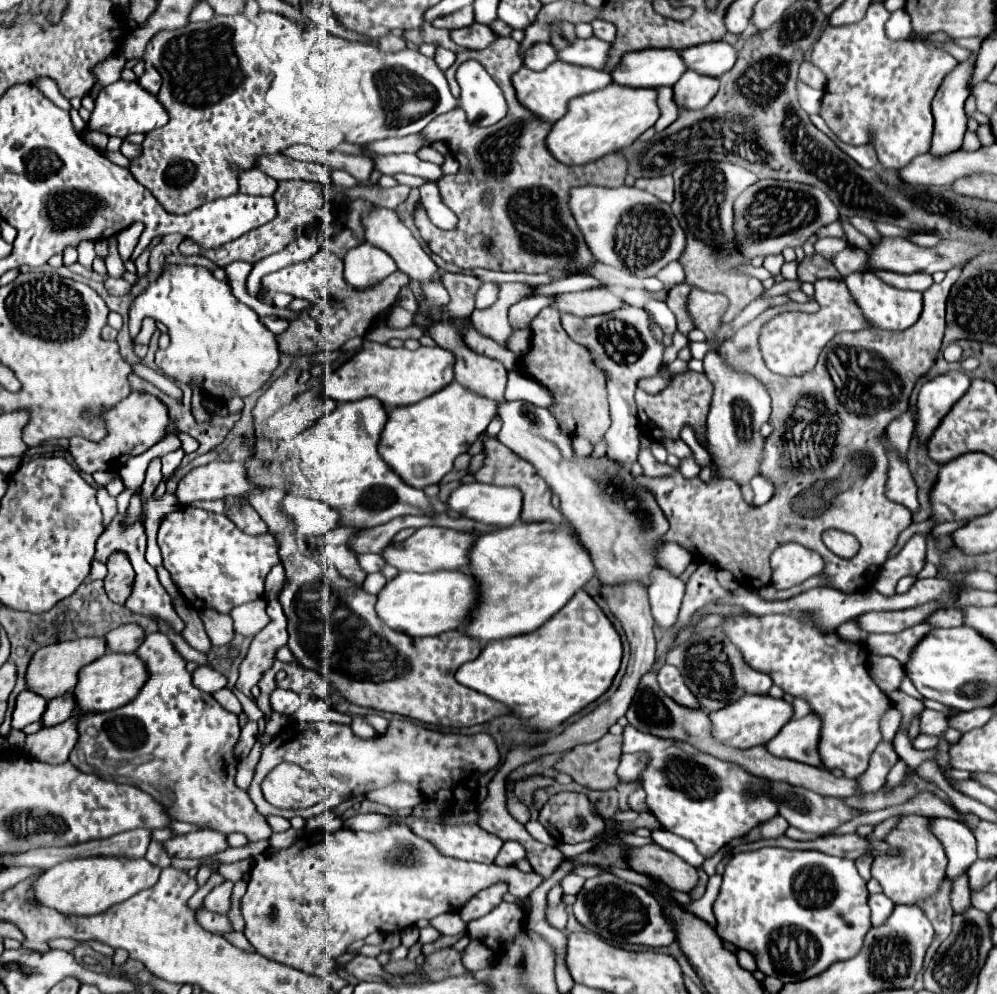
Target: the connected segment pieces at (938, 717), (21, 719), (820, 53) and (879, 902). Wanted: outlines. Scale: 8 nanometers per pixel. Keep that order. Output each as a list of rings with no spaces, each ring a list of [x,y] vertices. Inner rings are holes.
[[[925,709],[920,716],[920,733],[941,737],[948,728],[947,718],[940,712]]]
[[[23,690],[17,696],[11,726],[17,728],[17,730],[23,730],[27,724],[33,724],[33,722],[41,720],[45,708],[47,708],[47,702],[41,696],[37,696],[37,694],[29,692],[29,690]]]
[[[871,2],[865,18],[857,24],[827,24],[811,52],[811,62],[827,76],[819,114],[831,132],[853,146],[873,140],[879,164],[899,170],[929,150],[933,132],[931,100],[959,60],[925,42],[891,40],[885,34],[889,16],[883,2]]]
[[[871,894],[869,896],[869,906],[871,906],[871,922],[873,922],[873,926],[885,924],[885,920],[891,916],[891,912],[895,908],[895,904],[883,894]]]

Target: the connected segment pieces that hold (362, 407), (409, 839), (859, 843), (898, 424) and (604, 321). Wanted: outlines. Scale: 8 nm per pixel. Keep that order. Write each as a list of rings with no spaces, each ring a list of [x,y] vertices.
[[[375,398],[337,404],[293,442],[279,444],[285,452],[277,464],[261,464],[257,454],[247,458],[245,472],[259,488],[295,488],[295,496],[327,502],[339,514],[339,526],[369,528],[397,516],[435,516],[431,500],[423,490],[405,484],[377,454],[379,434],[387,422],[385,406]]]
[[[405,824],[389,826],[377,834],[341,828],[319,836],[301,836],[293,846],[279,850],[275,856],[263,858],[253,866],[247,892],[241,900],[245,936],[265,958],[289,964],[307,974],[325,976],[335,970],[335,958],[343,954],[353,940],[361,940],[375,930],[383,934],[401,932],[421,918],[431,920],[451,910],[457,912],[479,890],[501,880],[507,882],[511,894],[521,900],[543,882],[535,872],[523,874],[513,866],[499,868],[495,864],[487,866],[447,858],[439,854],[431,842],[415,836]]]
[[[829,834],[829,836],[815,838],[815,840],[805,840],[805,842],[797,842],[787,836],[779,836],[773,840],[751,842],[751,846],[753,846],[753,850],[759,850],[763,846],[783,846],[783,848],[791,848],[791,850],[821,850],[831,856],[855,860],[857,856],[867,852],[869,842],[857,834]]]
[[[907,408],[907,412],[903,412],[897,420],[893,420],[887,428],[887,434],[891,438],[891,446],[895,446],[899,452],[903,452],[903,456],[907,456],[907,448],[911,442],[911,434],[913,434],[913,408]]]
[[[627,306],[617,308],[617,312],[607,312],[599,316],[589,318],[577,318],[571,314],[561,316],[561,324],[565,332],[585,348],[589,348],[593,362],[607,374],[607,386],[609,386],[609,404],[611,404],[611,428],[605,434],[607,442],[607,460],[615,460],[617,464],[633,464],[637,460],[639,452],[639,424],[637,424],[637,404],[633,400],[637,390],[637,380],[645,376],[653,376],[659,366],[663,364],[663,350],[665,346],[659,344],[651,330],[649,320],[643,308]]]

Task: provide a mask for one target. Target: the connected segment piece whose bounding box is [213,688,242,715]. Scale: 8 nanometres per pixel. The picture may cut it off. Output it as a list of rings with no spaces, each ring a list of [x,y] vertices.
[[[223,688],[218,690],[213,694],[213,697],[225,708],[226,710],[239,715],[242,712],[242,705],[233,694],[233,692],[228,688]]]

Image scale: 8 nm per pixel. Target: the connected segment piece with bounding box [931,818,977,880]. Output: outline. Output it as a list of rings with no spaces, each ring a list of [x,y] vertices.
[[[933,818],[931,828],[933,828],[933,834],[941,838],[949,858],[947,878],[955,880],[977,860],[975,836],[963,824],[955,820],[947,820],[947,818]]]

